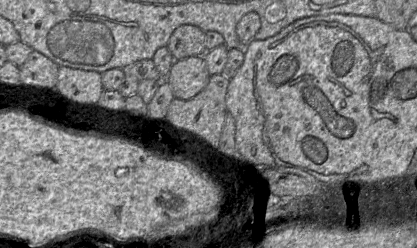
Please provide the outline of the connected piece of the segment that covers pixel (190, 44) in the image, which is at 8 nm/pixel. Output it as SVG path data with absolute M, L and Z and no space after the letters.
M191 24L177 27L171 34L166 46L175 60L204 55L208 51L206 49L205 32Z

